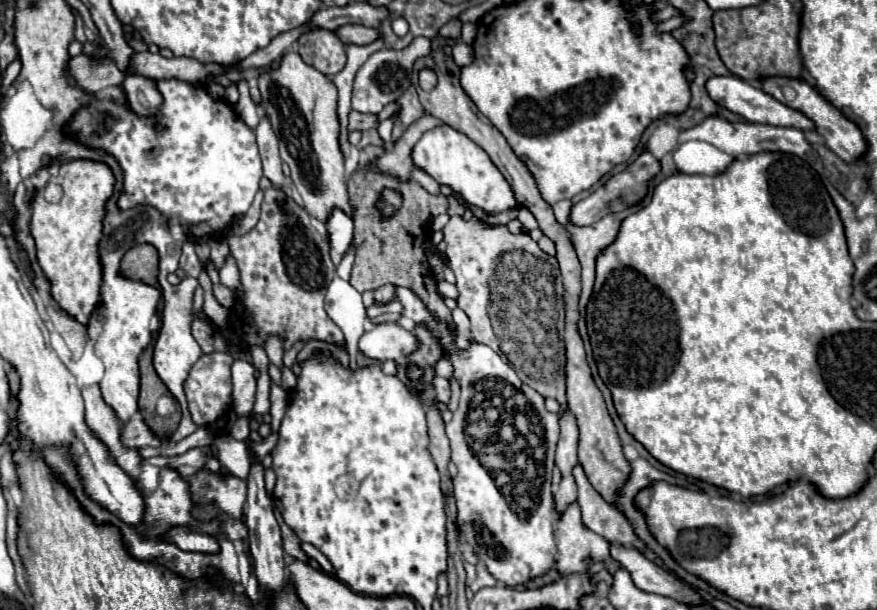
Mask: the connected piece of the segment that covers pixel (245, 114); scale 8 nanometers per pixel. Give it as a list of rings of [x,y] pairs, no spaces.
[[[241,79],[241,93],[239,95],[241,97],[235,105],[235,111],[251,129],[255,129],[259,125],[259,113],[257,113],[257,105],[249,97],[249,85],[247,85],[245,79]]]

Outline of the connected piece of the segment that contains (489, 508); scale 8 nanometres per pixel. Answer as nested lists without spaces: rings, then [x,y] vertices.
[[[395,287],[393,297],[399,299],[403,305],[401,317],[415,321],[415,325],[425,325],[435,335],[443,353],[447,353],[447,357],[451,359],[451,365],[453,365],[451,379],[461,385],[459,409],[453,413],[451,423],[445,425],[445,433],[451,441],[451,461],[457,465],[457,471],[459,471],[457,477],[453,479],[453,495],[457,501],[455,523],[459,531],[459,541],[469,543],[471,549],[477,553],[479,561],[485,563],[487,571],[495,579],[503,581],[505,585],[511,585],[511,587],[521,585],[533,577],[543,575],[545,571],[551,569],[553,553],[555,553],[551,471],[555,467],[555,447],[559,441],[559,415],[547,411],[543,397],[535,389],[525,385],[517,377],[517,373],[507,363],[503,363],[503,359],[491,347],[471,341],[467,349],[459,349],[455,343],[457,329],[445,323],[443,319],[439,319],[433,311],[429,311],[415,291],[407,287]]]

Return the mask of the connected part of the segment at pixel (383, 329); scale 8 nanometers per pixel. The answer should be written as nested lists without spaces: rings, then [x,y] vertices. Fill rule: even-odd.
[[[379,323],[359,339],[359,349],[375,361],[401,361],[417,349],[417,339],[399,323]]]

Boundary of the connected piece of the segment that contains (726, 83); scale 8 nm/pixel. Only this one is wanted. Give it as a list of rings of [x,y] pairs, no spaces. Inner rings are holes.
[[[727,75],[727,77],[711,77],[705,83],[705,89],[709,93],[709,97],[723,109],[741,115],[743,119],[751,121],[751,123],[765,123],[765,125],[777,125],[777,127],[795,127],[801,131],[809,131],[813,129],[813,123],[809,123],[809,119],[805,119],[805,115],[801,115],[799,111],[793,111],[791,107],[785,107],[783,103],[777,103],[777,99],[773,99],[771,95],[765,95],[765,91],[761,91],[759,87],[749,85],[743,79],[737,79],[737,75]]]

